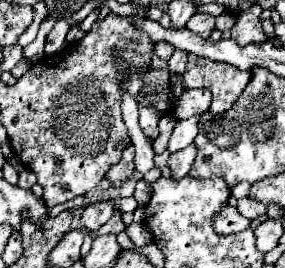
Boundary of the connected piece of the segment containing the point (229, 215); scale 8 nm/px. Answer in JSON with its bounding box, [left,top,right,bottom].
[214,206,250,234]

